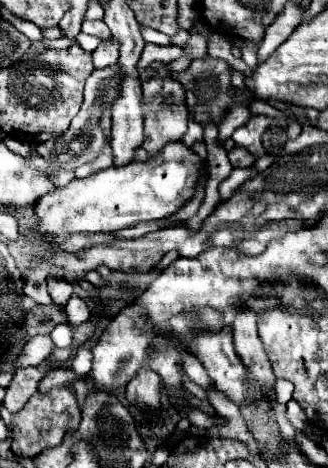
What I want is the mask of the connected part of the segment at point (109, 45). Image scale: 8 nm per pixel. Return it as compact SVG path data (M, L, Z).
M103 40L101 46L93 52L93 64L95 68L107 68L117 64L119 52L117 52L117 42L113 40Z

